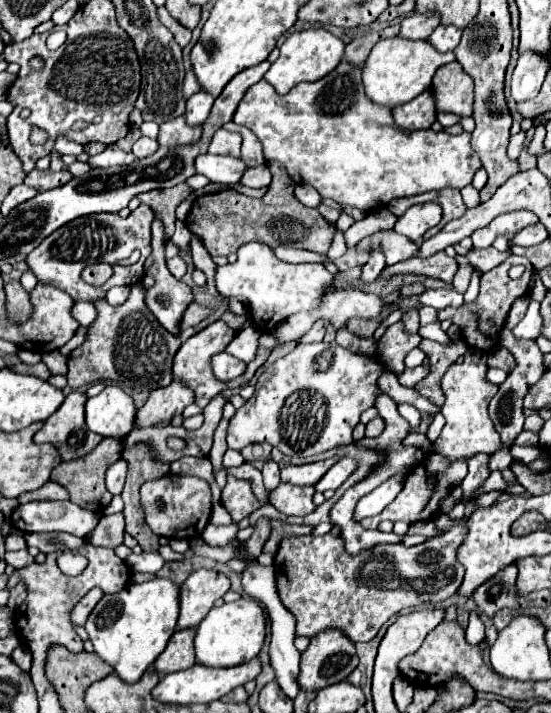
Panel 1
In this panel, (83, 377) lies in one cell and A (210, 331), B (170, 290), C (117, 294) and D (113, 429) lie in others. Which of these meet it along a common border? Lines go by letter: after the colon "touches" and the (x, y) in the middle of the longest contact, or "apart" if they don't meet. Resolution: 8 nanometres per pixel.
A: touches (172, 361)
B: touches (157, 319)
C: touches (122, 303)
D: touches (120, 387)

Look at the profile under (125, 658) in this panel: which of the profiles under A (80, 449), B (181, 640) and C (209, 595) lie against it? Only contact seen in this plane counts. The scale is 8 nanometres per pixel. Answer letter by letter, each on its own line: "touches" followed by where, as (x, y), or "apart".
A: apart
B: touches (164, 647)
C: touches (178, 608)

